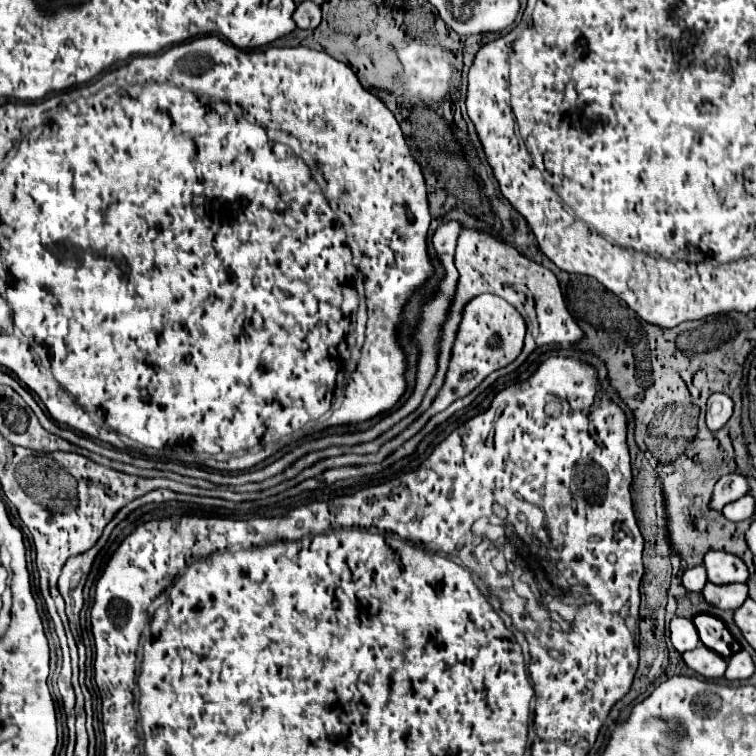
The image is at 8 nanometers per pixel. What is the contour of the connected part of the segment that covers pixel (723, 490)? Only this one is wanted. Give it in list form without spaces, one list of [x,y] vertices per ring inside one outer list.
[[[741,473],[723,475],[715,485],[711,507],[713,509],[723,509],[727,503],[741,499],[747,493],[749,493],[749,481],[747,481],[745,475],[741,475]]]

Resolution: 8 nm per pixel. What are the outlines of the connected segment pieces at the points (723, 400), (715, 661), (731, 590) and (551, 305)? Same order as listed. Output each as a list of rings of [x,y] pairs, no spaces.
[[[713,393],[707,401],[707,427],[711,431],[721,429],[733,413],[733,399],[725,393]]]
[[[703,645],[683,653],[683,659],[693,671],[703,675],[705,679],[719,679],[725,675],[725,669],[727,669],[727,661]]]
[[[707,583],[703,589],[705,601],[719,609],[737,609],[747,599],[747,585],[745,583],[729,583],[729,585],[715,585]]]
[[[465,229],[459,237],[457,253],[455,253],[455,267],[459,269],[459,285],[457,295],[451,305],[449,321],[453,321],[453,331],[459,327],[459,317],[463,313],[463,305],[467,305],[473,297],[481,293],[493,293],[509,301],[525,319],[527,323],[527,337],[525,337],[525,349],[523,355],[529,355],[541,345],[549,343],[569,343],[575,345],[583,339],[583,331],[575,323],[573,315],[569,313],[559,281],[555,273],[521,253],[517,253],[515,247],[499,241],[487,231],[479,229]]]

